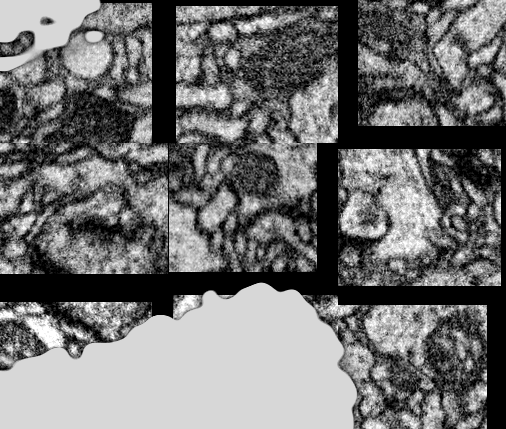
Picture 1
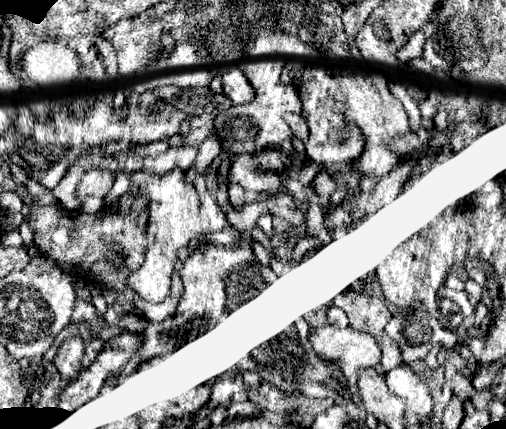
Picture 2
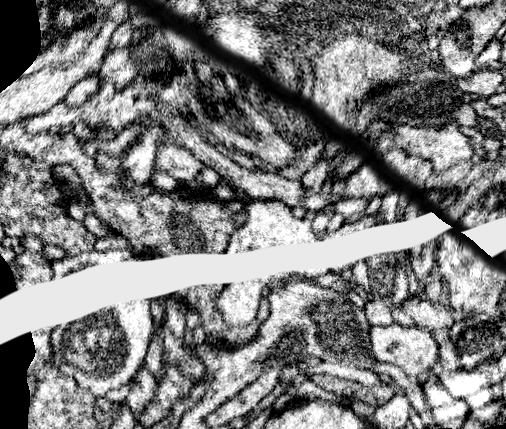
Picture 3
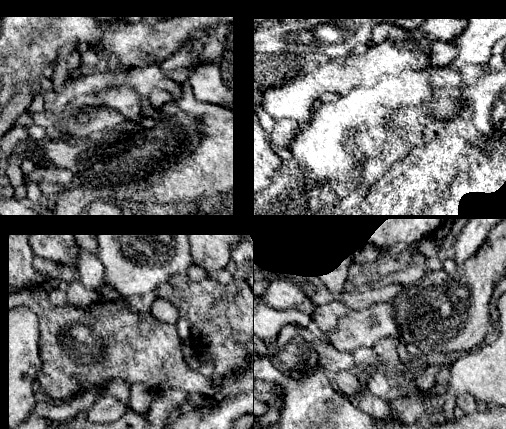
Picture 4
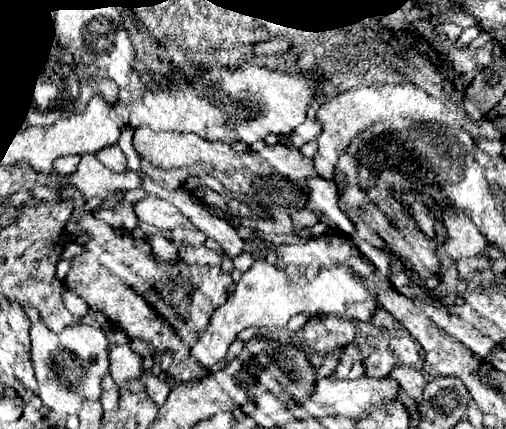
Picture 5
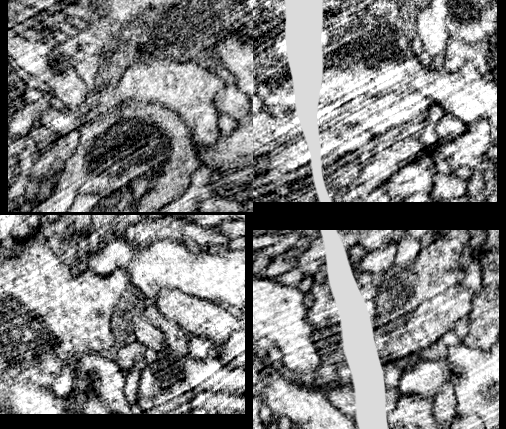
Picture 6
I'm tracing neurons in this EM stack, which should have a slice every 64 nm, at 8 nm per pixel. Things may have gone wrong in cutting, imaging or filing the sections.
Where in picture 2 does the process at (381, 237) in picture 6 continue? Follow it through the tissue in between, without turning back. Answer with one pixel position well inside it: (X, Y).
(100, 182)

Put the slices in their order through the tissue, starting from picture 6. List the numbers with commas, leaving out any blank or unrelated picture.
6, 5, 4, 3, 2, 1

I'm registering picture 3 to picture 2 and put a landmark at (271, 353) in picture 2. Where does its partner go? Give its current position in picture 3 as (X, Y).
(337, 344)

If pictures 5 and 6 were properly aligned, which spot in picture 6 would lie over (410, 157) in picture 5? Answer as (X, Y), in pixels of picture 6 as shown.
(127, 150)

